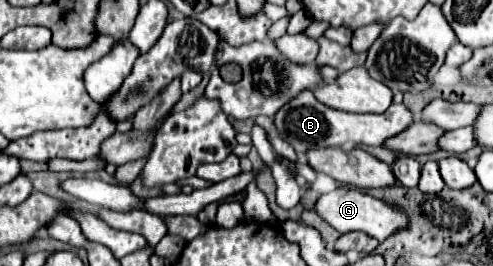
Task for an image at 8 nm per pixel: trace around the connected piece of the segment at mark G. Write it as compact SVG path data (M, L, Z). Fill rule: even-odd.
M337 187L335 191L321 195L315 201L315 211L323 221L327 221L339 233L363 231L363 233L369 233L371 237L379 239L379 241L383 241L385 237L395 233L395 229L401 229L407 225L407 215L401 209L389 207L381 199L375 199L375 197L371 197L359 189L349 189L349 187Z

